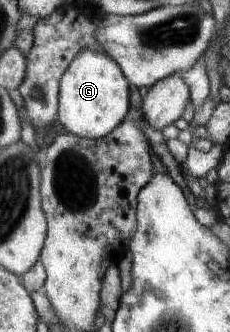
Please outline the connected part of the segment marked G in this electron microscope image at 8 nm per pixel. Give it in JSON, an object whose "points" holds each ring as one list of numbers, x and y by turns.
{"points":[[96,49,79,52,59,80,57,118,66,131,98,140,129,118,130,84,119,63]]}

